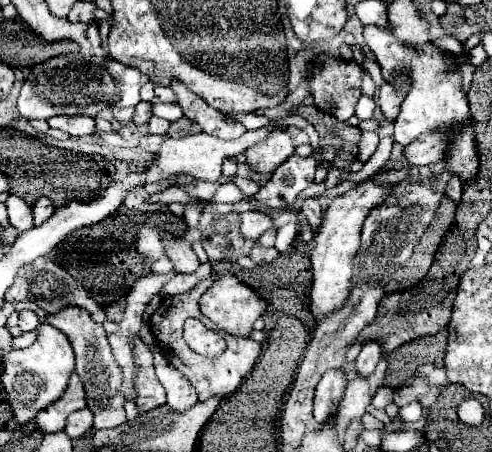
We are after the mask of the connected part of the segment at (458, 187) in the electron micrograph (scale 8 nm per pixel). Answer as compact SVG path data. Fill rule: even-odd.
M456 176L448 180L448 184L446 184L446 196L456 200L456 202L460 200L460 196L462 196L462 184L460 184L460 180L456 180Z

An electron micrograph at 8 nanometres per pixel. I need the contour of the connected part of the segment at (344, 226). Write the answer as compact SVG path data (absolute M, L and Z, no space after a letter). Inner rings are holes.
M372 180L360 182L354 190L346 192L344 196L336 198L326 216L324 222L314 238L314 248L312 248L312 290L310 290L310 304L312 304L312 314L318 318L334 312L344 304L348 298L348 288L352 284L352 258L360 248L360 228L364 218L368 216L372 206L378 206L384 196L390 192L390 188L382 188L372 184Z

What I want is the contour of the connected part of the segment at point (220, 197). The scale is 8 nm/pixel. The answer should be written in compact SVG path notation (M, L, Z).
M231 181L220 185L215 193L215 203L235 203L246 200L242 191Z

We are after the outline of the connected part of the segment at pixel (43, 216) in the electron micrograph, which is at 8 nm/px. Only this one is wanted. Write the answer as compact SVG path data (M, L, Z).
M40 198L40 200L34 204L34 226L44 224L52 214L54 214L52 202L50 202L48 198Z

